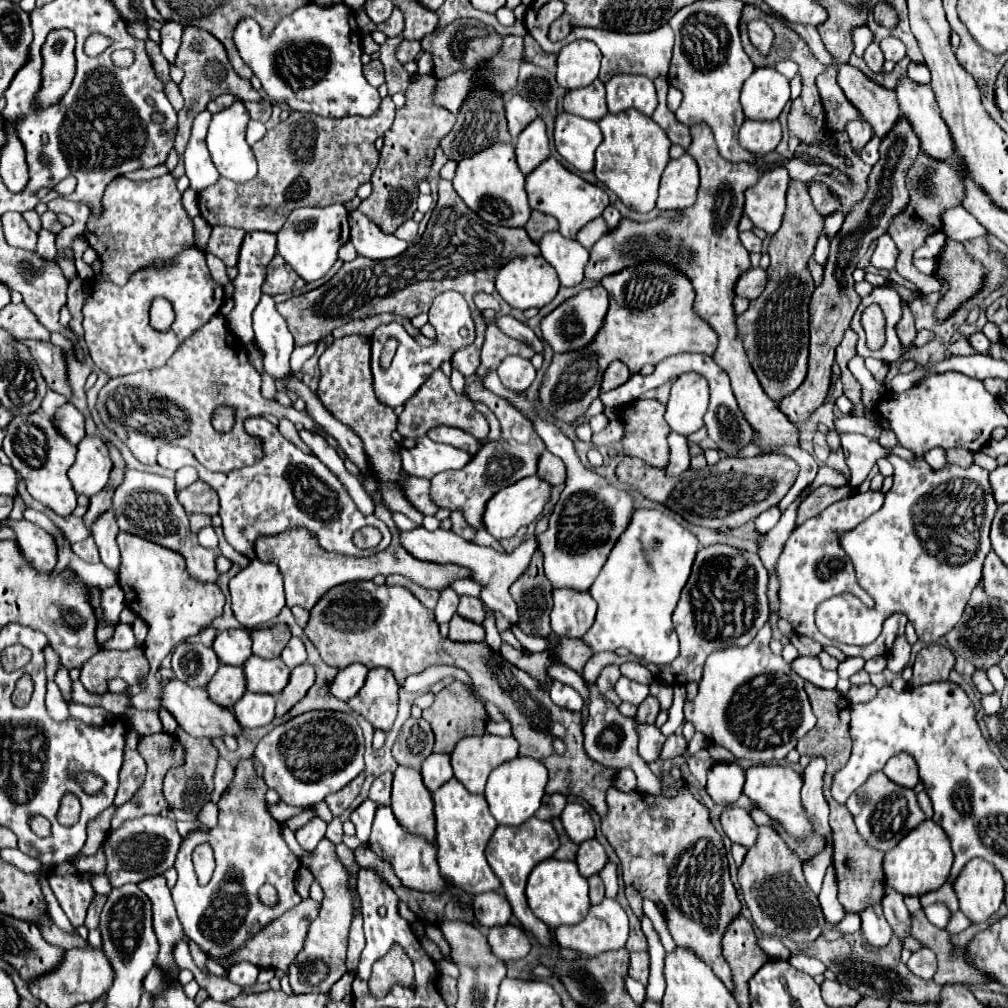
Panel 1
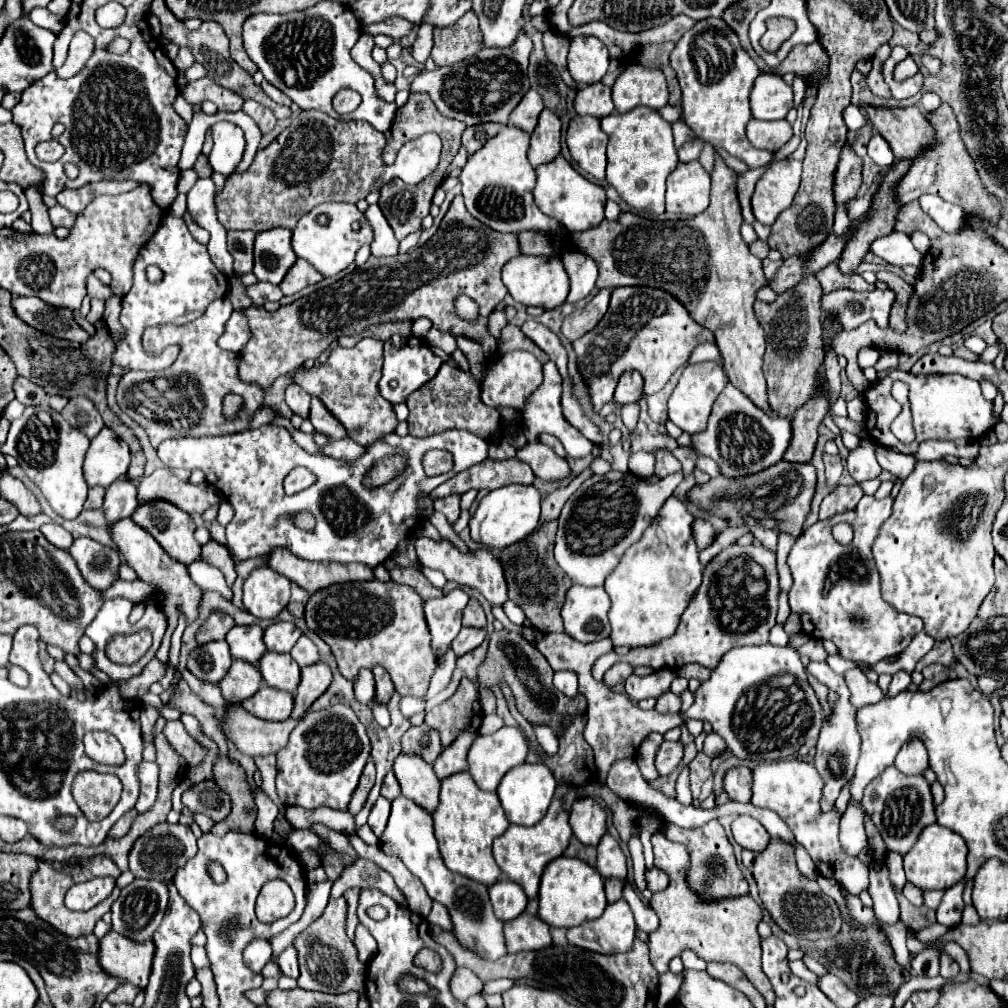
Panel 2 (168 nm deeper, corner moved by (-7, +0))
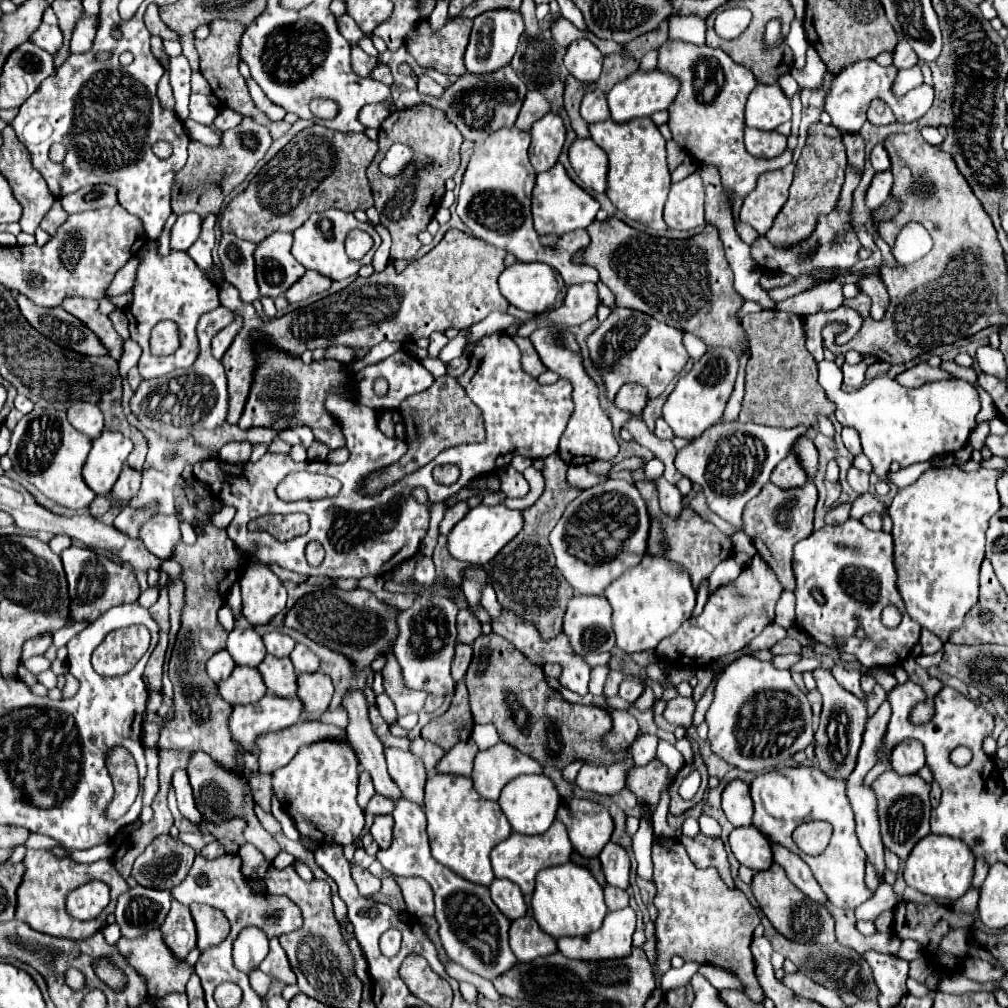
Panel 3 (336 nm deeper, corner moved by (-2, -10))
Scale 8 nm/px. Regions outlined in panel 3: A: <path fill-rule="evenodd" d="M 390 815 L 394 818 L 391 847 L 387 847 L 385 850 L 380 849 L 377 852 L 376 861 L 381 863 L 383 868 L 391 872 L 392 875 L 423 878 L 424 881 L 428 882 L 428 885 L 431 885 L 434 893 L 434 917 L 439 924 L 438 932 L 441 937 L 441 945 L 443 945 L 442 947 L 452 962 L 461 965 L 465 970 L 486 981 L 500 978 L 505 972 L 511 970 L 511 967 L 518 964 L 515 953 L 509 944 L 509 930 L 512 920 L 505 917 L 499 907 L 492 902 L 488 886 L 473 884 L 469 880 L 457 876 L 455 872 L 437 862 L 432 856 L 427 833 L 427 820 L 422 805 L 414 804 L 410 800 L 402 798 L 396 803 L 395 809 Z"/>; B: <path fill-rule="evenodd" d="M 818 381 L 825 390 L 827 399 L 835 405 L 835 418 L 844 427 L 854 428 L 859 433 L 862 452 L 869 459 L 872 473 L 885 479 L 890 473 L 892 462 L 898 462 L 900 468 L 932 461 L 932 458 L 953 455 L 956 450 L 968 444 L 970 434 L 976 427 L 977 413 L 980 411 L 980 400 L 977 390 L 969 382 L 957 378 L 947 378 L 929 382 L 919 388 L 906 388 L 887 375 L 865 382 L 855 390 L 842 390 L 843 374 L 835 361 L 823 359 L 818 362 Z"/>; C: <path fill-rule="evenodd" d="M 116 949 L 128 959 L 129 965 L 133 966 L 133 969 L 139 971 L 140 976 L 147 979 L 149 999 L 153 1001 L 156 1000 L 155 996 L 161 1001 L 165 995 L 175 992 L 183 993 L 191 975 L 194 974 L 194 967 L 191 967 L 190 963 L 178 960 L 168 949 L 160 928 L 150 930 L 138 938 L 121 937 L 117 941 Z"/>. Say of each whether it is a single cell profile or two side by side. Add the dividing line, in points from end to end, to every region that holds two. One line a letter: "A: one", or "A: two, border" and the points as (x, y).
A: one
B: one
C: one

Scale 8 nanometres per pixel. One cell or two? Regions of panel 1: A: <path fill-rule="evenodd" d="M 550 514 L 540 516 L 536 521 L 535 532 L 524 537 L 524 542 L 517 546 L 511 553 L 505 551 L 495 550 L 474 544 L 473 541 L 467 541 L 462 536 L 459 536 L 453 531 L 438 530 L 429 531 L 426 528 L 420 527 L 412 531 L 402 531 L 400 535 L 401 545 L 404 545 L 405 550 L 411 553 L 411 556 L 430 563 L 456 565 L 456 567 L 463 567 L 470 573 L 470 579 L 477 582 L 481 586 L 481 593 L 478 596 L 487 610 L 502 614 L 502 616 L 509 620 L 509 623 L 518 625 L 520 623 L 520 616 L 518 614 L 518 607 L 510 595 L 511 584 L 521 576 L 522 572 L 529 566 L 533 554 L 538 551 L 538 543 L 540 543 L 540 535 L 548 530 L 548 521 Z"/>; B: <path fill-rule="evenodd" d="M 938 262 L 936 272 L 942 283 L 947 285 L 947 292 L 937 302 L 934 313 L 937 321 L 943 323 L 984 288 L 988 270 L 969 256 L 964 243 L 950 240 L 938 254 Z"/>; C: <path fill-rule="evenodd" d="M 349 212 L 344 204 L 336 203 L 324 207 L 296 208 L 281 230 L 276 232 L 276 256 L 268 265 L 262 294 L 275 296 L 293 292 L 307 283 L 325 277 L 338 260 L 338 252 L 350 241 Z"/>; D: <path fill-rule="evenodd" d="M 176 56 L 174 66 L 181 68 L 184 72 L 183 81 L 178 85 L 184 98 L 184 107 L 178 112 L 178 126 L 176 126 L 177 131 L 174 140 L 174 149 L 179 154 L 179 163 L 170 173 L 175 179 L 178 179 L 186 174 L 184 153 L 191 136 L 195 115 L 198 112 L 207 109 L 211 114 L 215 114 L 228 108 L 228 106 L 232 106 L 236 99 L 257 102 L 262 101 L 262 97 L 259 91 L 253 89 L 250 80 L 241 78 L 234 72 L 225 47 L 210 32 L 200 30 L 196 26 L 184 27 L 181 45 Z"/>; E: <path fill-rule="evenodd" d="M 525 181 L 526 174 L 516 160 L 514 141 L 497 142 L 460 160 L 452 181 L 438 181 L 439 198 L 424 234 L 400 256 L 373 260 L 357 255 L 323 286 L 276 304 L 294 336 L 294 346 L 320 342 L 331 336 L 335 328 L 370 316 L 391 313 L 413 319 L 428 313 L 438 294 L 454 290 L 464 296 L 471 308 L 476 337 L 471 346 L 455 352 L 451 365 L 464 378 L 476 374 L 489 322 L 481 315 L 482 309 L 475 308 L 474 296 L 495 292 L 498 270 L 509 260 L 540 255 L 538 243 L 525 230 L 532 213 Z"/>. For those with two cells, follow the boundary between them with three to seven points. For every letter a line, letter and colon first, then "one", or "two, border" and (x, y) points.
A: one
B: one
C: two, border (276, 253), (292, 268), (308, 282)
D: two, border (236, 98), (231, 93), (222, 93), (213, 97), (204, 106), (205, 108)
E: two, border (452, 181), (452, 188), (458, 197), (481, 218), (497, 225), (524, 227)

